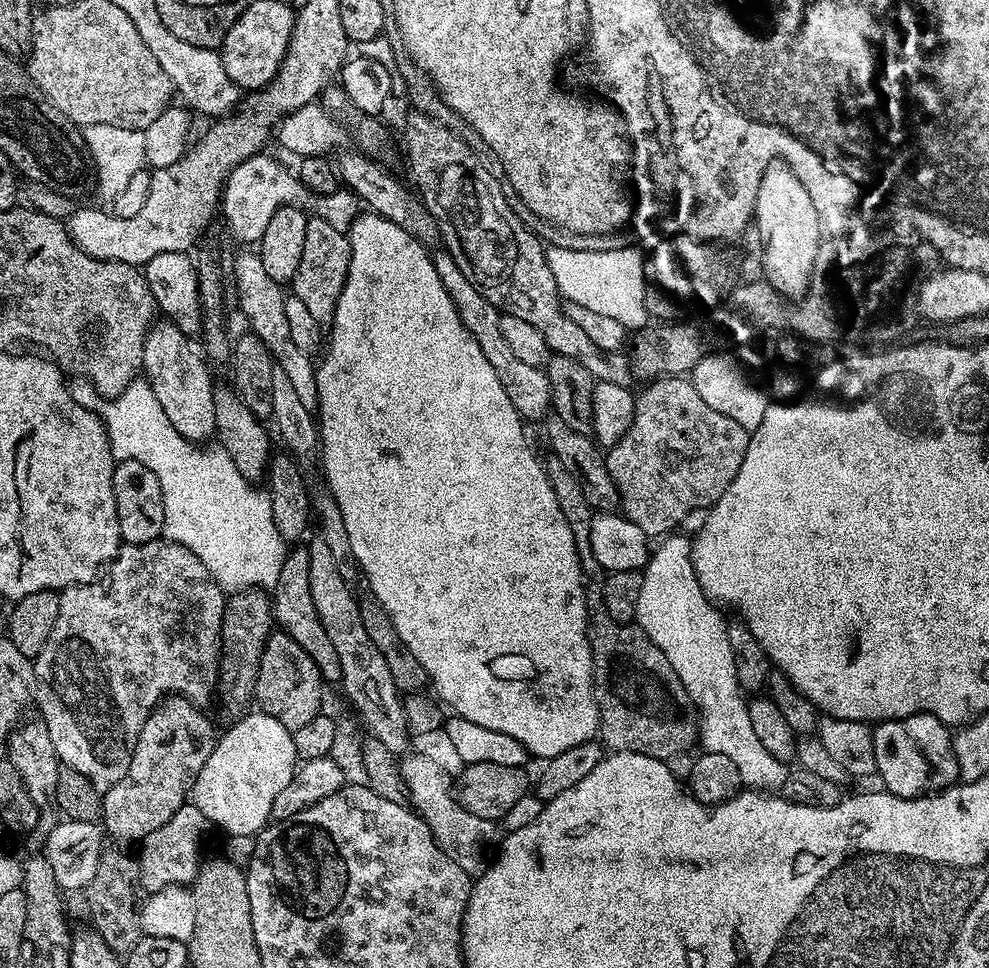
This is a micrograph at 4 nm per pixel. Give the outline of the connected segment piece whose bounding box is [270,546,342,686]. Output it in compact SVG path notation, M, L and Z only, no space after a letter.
M301 546L287 553L282 562L282 574L278 574L278 582L276 587L270 592L270 607L275 623L278 625L279 631L285 632L290 638L294 638L294 642L298 642L298 646L302 646L302 650L306 650L306 654L310 654L310 658L314 662L314 666L318 666L321 681L334 684L340 684L342 678L342 662L338 662L338 654L334 651L334 645L330 643L330 637L326 634L326 626L322 626L322 622L318 618L318 610L314 610L314 597L310 594L310 554L307 547Z

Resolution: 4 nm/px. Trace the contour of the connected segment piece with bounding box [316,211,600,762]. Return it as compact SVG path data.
M370 211L357 216L346 235L350 266L342 294L332 311L332 333L329 336L327 333L326 347L316 364L316 402L318 457L324 463L324 480L328 483L325 484L326 490L334 502L338 502L338 510L342 510L342 522L346 522L346 535L350 537L350 546L354 549L357 569L368 579L367 591L384 607L390 622L394 622L398 638L402 638L410 654L422 662L431 687L436 687L435 695L449 709L452 707L455 715L478 722L478 726L486 726L486 730L510 734L510 738L522 742L529 757L541 756L544 762L553 760L566 750L574 750L574 746L596 740L600 730L600 715L592 693L592 647L588 641L586 581L580 571L570 522L566 522L558 506L558 498L554 498L541 457L532 453L524 437L525 421L506 395L506 386L498 382L494 366L490 366L486 354L482 354L478 342L474 342L474 334L470 334L460 321L458 310L438 276L429 249L406 234L402 226Z

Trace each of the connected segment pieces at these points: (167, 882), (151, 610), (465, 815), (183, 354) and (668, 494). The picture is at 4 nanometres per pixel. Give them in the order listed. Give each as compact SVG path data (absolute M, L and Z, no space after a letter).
M185 802L181 808L174 810L174 814L163 826L158 826L158 830L151 834L146 834L146 838L138 845L141 889L151 894L158 890L191 885L202 863L200 843L208 830L210 823L206 815L194 803Z
M161 538L145 544L124 544L110 563L101 568L100 573L90 582L79 584L73 588L65 588L60 592L58 606L58 622L54 622L54 630L50 630L50 638L46 638L46 646L34 658L32 674L34 677L34 704L40 707L39 719L43 720L50 734L50 742L54 742L54 750L60 755L61 765L78 770L78 774L86 774L90 782L101 790L113 788L126 774L130 766L130 758L134 754L134 746L138 742L138 734L142 734L142 726L146 718L154 711L156 705L165 696L175 693L180 684L180 676L176 672L192 672L193 701L201 702L208 695L215 693L220 679L220 631L224 617L226 593L216 580L202 566L202 562L190 550L173 540Z
M414 752L405 755L399 761L400 774L408 788L411 807L423 818L426 826L430 826L436 845L446 855L454 858L454 862L458 862L458 866L462 866L462 870L466 870L468 876L481 876L497 855L498 845L502 839L497 821L470 814L456 799L454 780L452 776L448 777L447 770L434 757Z
M164 318L153 323L142 346L142 372L154 390L154 398L158 398L162 410L166 410L166 418L170 418L174 430L178 430L178 434L187 440L208 442L216 431L214 383L212 372L208 369L209 361L199 351L196 353L192 344L193 341L184 336L171 320Z
M661 376L645 388L648 389L636 396L634 422L630 422L630 430L626 430L626 434L613 448L607 449L604 461L620 495L623 515L649 537L660 538L679 529L676 527L691 512L699 508L707 510L718 502L718 498L722 498L730 482L734 482L734 474L738 474L742 458L746 458L750 432L738 426L734 418L726 418L726 414L718 414L718 410L706 406L698 390L694 390L691 379L684 376Z

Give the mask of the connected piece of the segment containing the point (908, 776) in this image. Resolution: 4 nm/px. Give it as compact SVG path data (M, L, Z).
M916 712L906 718L882 720L872 728L875 775L880 776L883 791L914 798L942 792L960 780L956 755L952 749L953 733L949 725L925 712Z

